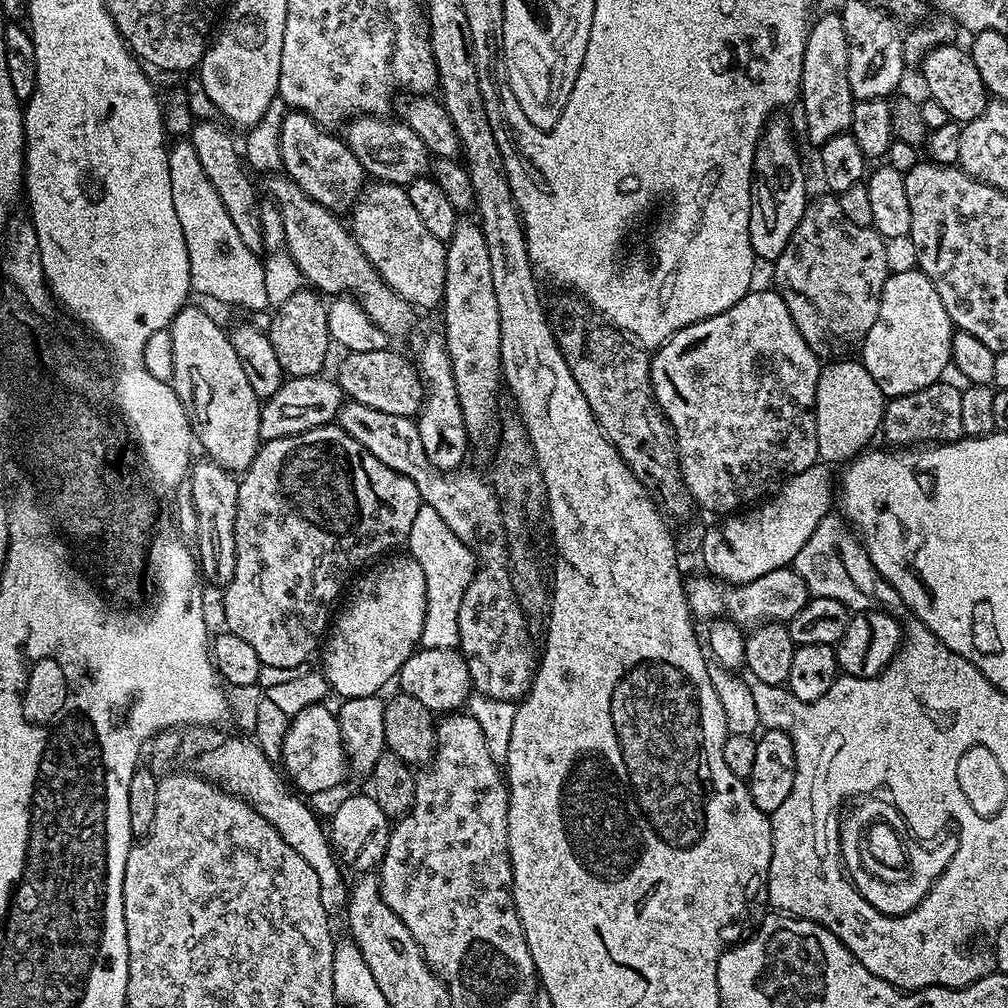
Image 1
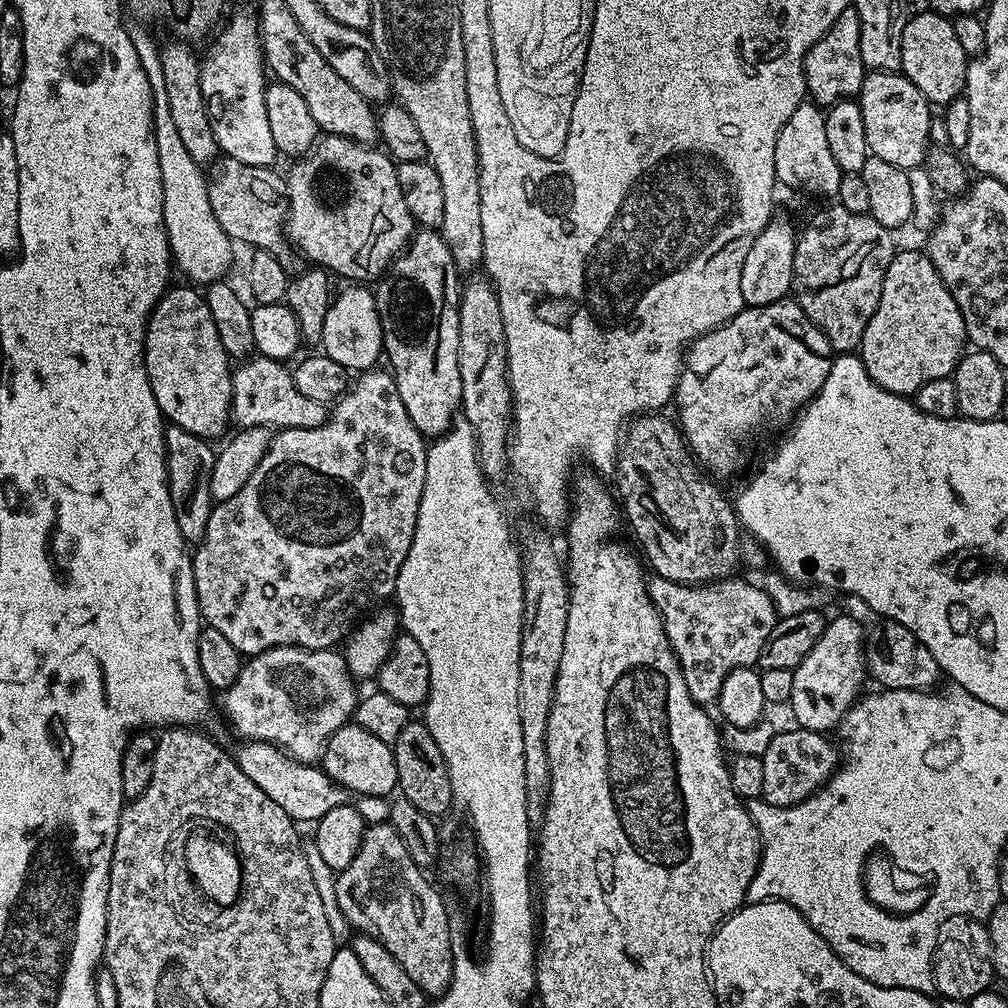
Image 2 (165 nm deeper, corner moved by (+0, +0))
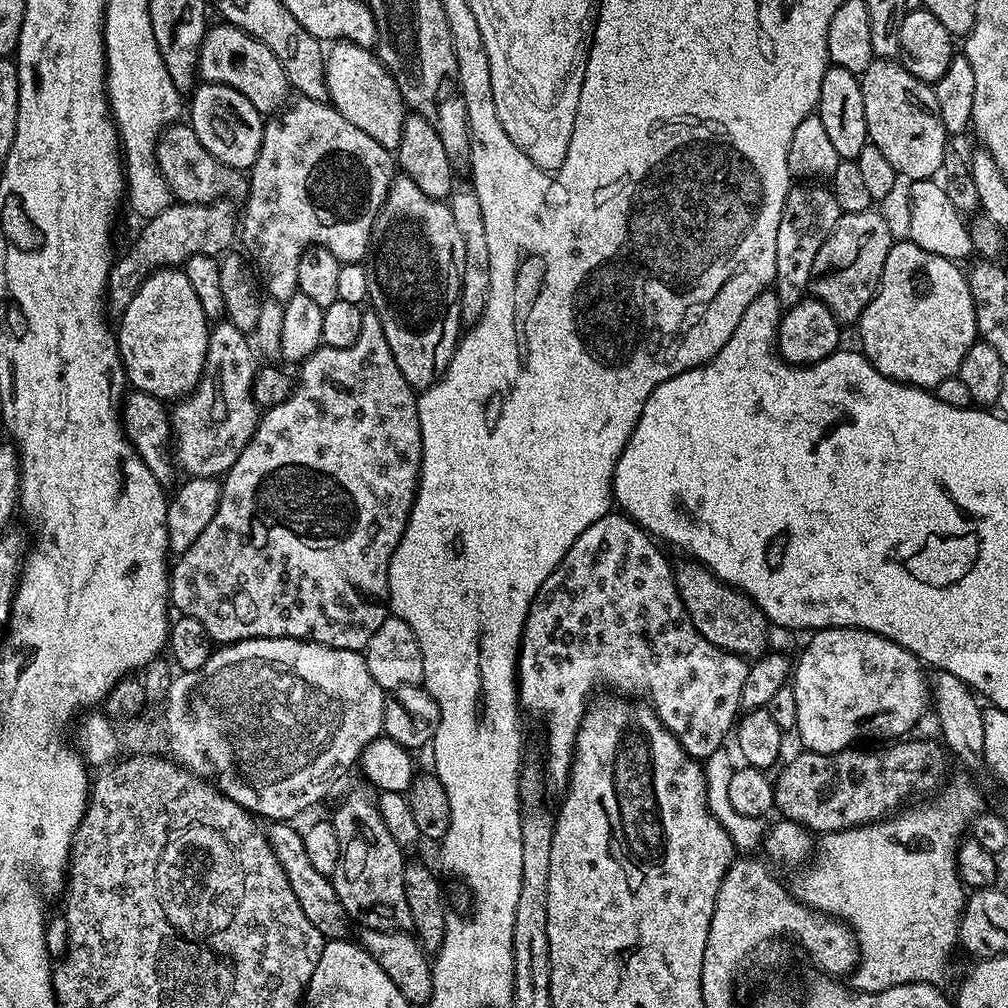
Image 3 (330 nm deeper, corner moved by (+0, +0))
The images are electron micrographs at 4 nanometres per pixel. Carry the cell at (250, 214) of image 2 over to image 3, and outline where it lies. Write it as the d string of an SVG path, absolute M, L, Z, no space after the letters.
M177 122L164 129L160 141L156 143L156 157L162 170L162 178L166 178L173 197L179 203L214 204L218 200L232 198L235 192L245 191L245 173L241 169L218 162L218 158L214 158L214 154L210 154L210 150L206 150L206 146L198 142L191 123Z

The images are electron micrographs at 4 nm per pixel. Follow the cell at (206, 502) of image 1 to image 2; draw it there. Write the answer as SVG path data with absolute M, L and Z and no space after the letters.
M169 423L164 430L164 453L168 455L166 458L166 466L168 467L168 489L170 490L170 498L172 499L172 505L174 506L174 518L178 518L178 530L182 530L185 541L198 542L206 534L206 522L210 522L210 514L214 507L214 501L212 498L212 491L210 490L210 474L214 470L214 462L216 461L216 452L213 445L207 440L203 440L200 436L190 434L190 430L182 430L177 424Z

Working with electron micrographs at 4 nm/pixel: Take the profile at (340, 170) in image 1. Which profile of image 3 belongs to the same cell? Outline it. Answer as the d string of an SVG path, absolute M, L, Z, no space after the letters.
M213 23L209 27L204 34L204 41L200 43L199 79L209 84L225 84L238 90L238 94L242 94L242 98L246 98L250 106L254 106L254 110L261 114L281 111L289 103L290 85L286 70L282 70L282 62L274 58L274 50L233 24L219 23Z

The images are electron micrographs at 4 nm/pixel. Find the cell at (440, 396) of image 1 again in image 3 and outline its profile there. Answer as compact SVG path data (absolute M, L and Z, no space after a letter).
M397 175L386 194L386 202L372 223L372 243L368 246L365 276L371 311L382 322L382 330L386 330L386 342L390 342L402 378L406 378L414 390L426 389L443 376L462 335L460 269L463 258L462 234L458 234L458 225L447 203L422 194L408 176Z

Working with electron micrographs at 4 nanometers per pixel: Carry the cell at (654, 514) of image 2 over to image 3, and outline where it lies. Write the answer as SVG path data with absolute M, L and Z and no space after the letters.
M686 562L682 568L674 572L674 586L682 598L687 616L694 628L712 645L724 652L732 652L747 659L755 659L767 651L767 634L770 622L757 606L756 602L744 592L725 584L713 575L708 568L695 562Z

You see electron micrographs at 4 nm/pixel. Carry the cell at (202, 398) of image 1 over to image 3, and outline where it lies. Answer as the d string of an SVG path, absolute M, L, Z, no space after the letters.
M179 267L160 268L145 276L137 292L127 297L128 305L120 316L118 343L120 363L124 365L126 380L135 391L157 396L165 402L176 402L194 391L204 373L210 321L202 314L202 306L190 286L190 278Z

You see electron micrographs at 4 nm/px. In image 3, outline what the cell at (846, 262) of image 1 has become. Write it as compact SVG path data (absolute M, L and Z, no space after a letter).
M879 211L843 213L815 255L810 285L811 295L821 300L841 325L855 325L878 290L882 278L882 266L886 266L886 254L890 254L893 243L890 229Z

